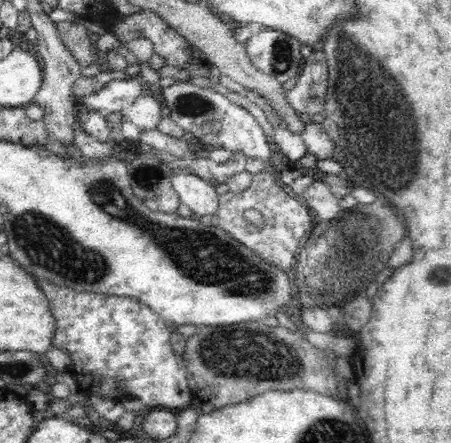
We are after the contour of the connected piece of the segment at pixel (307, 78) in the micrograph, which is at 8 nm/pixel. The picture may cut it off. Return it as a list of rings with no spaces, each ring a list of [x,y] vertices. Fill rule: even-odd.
[[[313,50],[311,55],[303,59],[301,72],[297,77],[293,89],[285,93],[285,100],[305,118],[310,118],[324,109],[325,97],[328,87],[329,69],[323,50]]]

